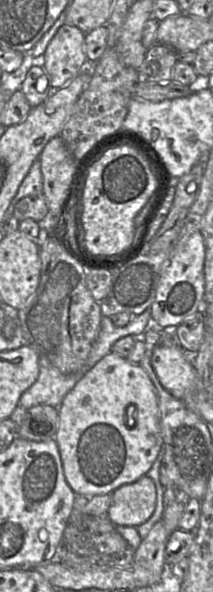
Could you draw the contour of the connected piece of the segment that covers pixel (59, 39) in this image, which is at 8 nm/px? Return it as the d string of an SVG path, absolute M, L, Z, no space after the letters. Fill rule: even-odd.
M63 24L48 44L43 54L43 68L48 76L51 89L59 89L76 78L88 62L85 49L85 33L78 27Z

